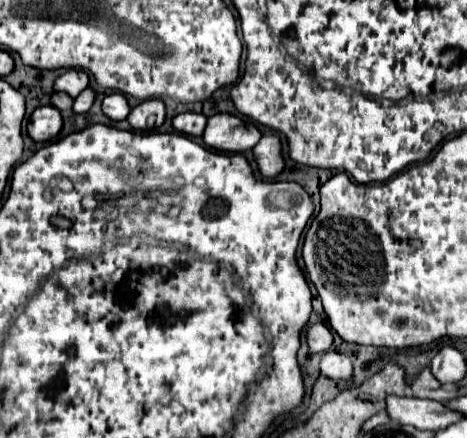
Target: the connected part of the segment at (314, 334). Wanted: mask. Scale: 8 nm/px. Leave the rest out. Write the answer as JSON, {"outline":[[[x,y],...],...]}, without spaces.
{"outline":[[[318,321],[318,323],[312,323],[308,327],[306,341],[314,353],[324,353],[332,345],[332,333],[328,331],[328,327],[322,321]]]}

